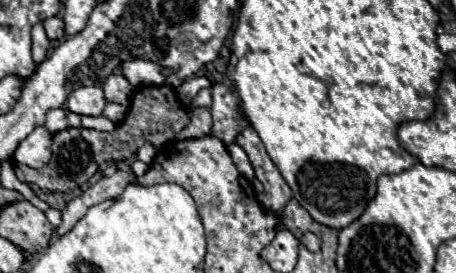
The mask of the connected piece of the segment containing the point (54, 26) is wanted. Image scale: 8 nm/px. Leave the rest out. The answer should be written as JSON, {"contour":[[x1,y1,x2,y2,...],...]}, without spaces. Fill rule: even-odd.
{"contour":[[57,16,47,18,43,22,43,26,45,26,45,31,49,38,62,38,65,34,64,22,61,18,57,18]]}

